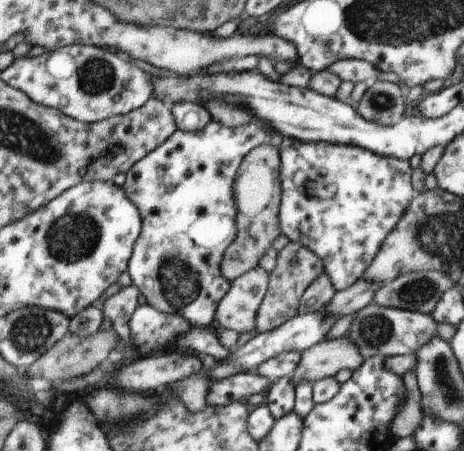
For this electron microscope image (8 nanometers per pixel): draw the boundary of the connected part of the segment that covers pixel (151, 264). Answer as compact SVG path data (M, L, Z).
M258 117L239 127L226 127L212 118L210 125L200 131L176 130L162 146L125 173L123 190L142 216L142 233L135 243L128 273L147 304L154 309L162 313L178 313L194 327L208 328L212 323L220 301L231 289L230 281L222 275L221 261L236 235L238 211L232 185L244 156L268 141L266 129Z

